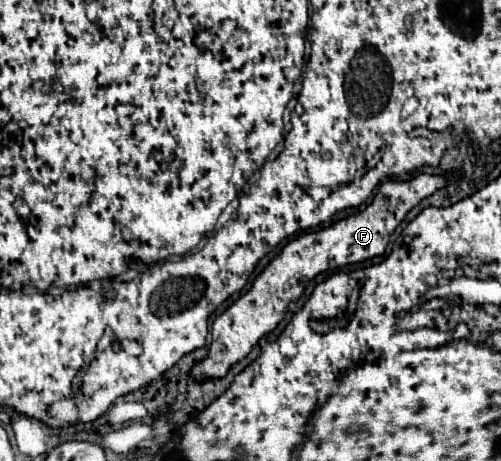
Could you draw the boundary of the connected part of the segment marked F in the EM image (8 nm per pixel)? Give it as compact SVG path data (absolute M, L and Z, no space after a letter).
M418 175L410 181L386 181L380 185L372 203L364 211L346 217L342 221L336 221L326 229L310 231L290 241L282 249L282 253L274 257L270 265L258 275L250 291L242 295L238 301L234 301L222 315L214 319L210 353L204 361L200 361L192 369L192 377L196 381L208 377L212 379L224 377L232 365L236 365L240 359L244 359L250 353L250 349L258 343L262 335L270 333L284 319L286 307L304 293L304 287L308 285L310 279L314 279L318 273L382 255L388 247L390 235L404 221L404 215L414 205L418 205L424 197L432 195L436 189L444 185L446 185L446 177L436 177L436 175Z

